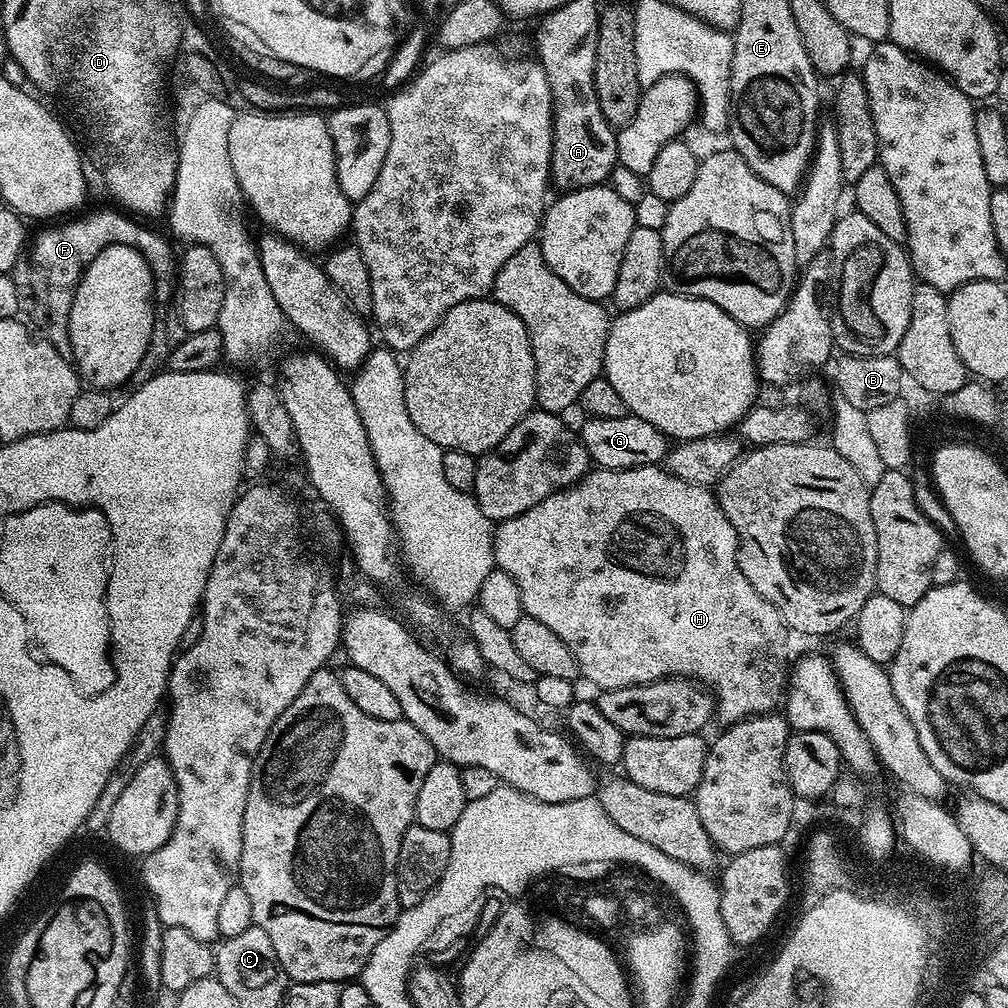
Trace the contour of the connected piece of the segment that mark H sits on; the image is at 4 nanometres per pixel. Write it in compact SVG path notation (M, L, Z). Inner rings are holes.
M647 464L637 468L593 467L577 484L571 484L569 488L542 498L538 506L530 506L530 510L514 518L499 521L492 537L496 568L514 578L518 594L522 598L524 615L538 618L538 622L544 623L549 630L554 630L554 634L558 634L558 638L562 638L562 642L570 646L570 654L574 654L580 667L580 676L588 679L593 684L593 689L621 688L649 684L655 680L687 678L703 684L711 691L715 715L721 716L725 725L745 720L748 716L762 716L781 703L790 671L790 629L777 608L769 600L762 598L762 594L758 594L758 590L750 586L746 574L742 574L736 531L734 526L730 526L730 518L722 514L720 503L716 501L716 493L711 487L683 481L660 464Z

